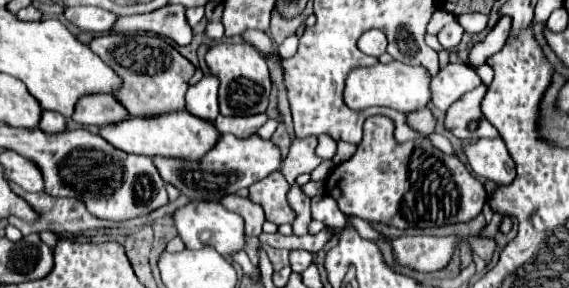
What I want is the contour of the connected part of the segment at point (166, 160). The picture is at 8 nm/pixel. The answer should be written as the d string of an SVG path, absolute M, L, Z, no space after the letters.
M230 133L218 137L218 145L200 157L198 161L178 161L172 157L152 157L162 179L174 185L182 195L192 201L220 201L224 195L232 195L242 187L250 187L266 175L280 169L280 149L272 141L264 141L258 135L238 139Z

